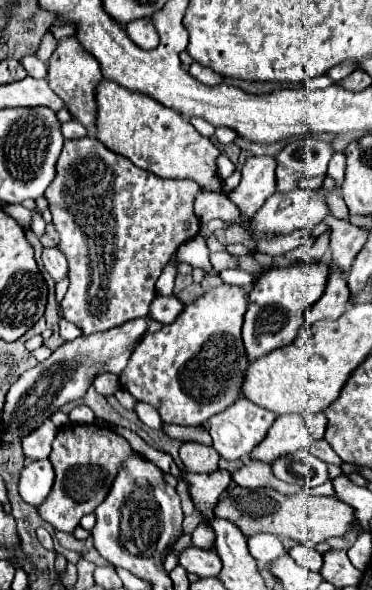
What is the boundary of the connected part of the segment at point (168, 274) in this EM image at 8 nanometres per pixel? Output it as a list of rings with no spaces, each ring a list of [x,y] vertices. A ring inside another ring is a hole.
[[[168,263],[160,275],[160,279],[156,281],[156,295],[172,295],[174,289],[174,277],[176,277],[176,269],[174,263]]]

